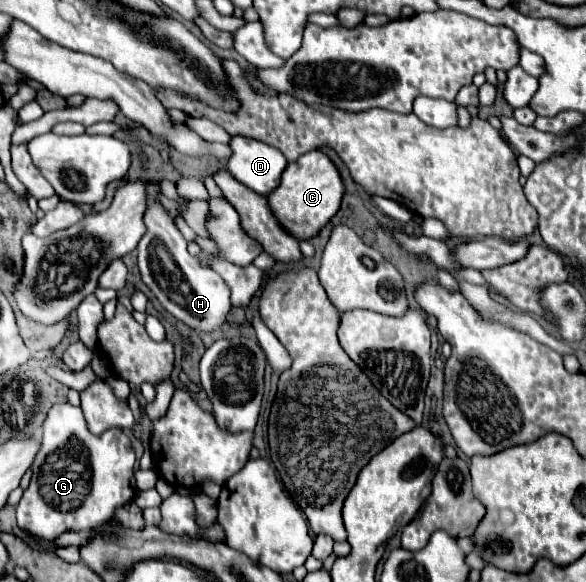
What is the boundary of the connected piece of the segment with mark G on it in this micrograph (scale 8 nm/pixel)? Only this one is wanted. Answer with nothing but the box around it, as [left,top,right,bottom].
[17,403,135,541]

